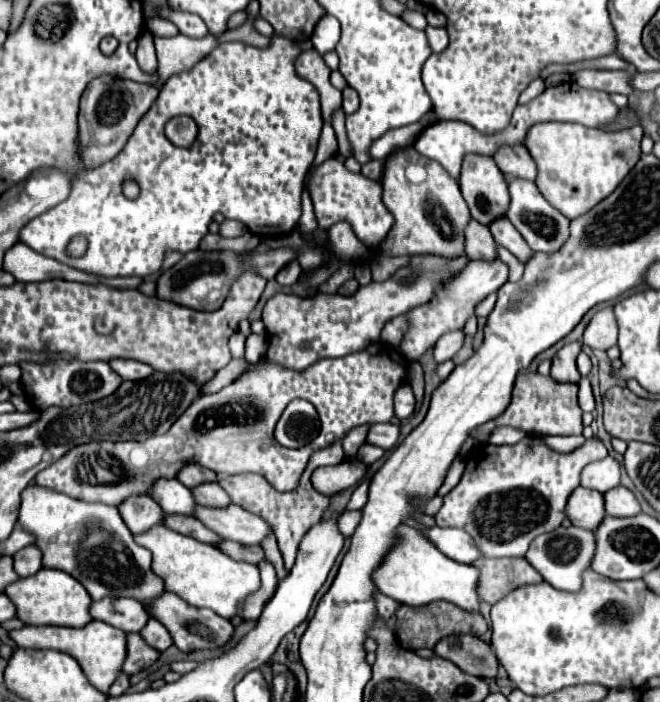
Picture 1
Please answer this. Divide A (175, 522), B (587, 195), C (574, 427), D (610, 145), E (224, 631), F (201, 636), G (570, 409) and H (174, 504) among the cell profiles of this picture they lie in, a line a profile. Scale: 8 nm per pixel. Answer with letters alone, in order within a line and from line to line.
A
B D
C G
E F
H

